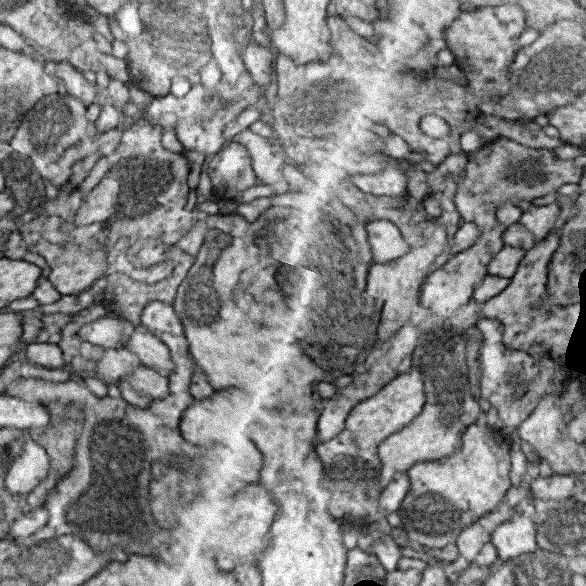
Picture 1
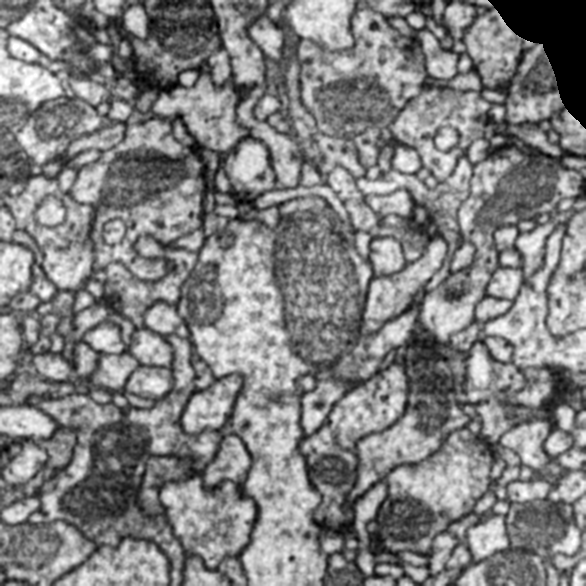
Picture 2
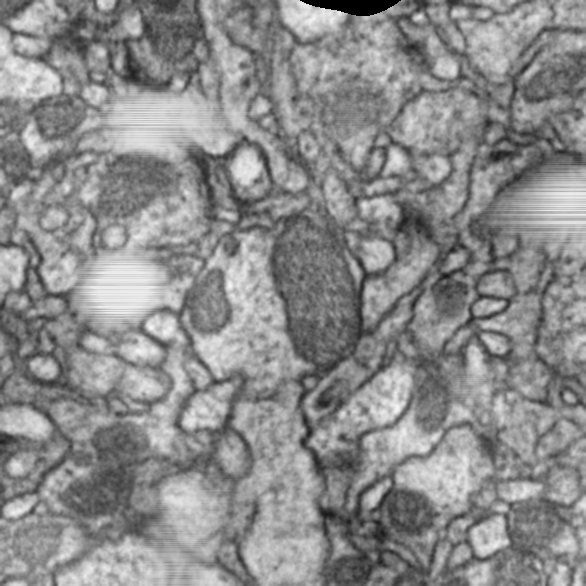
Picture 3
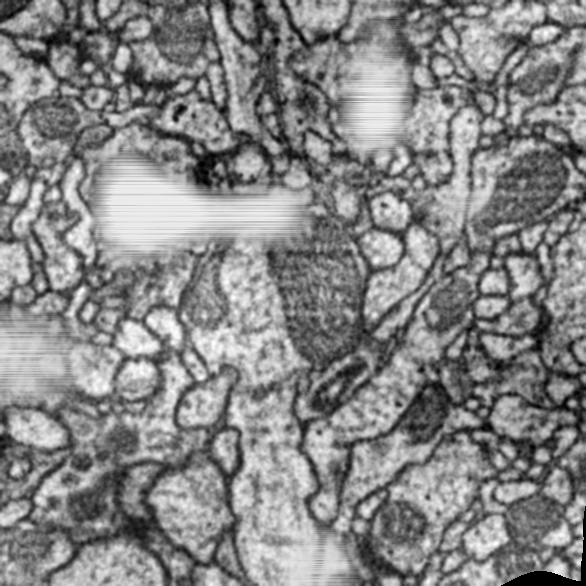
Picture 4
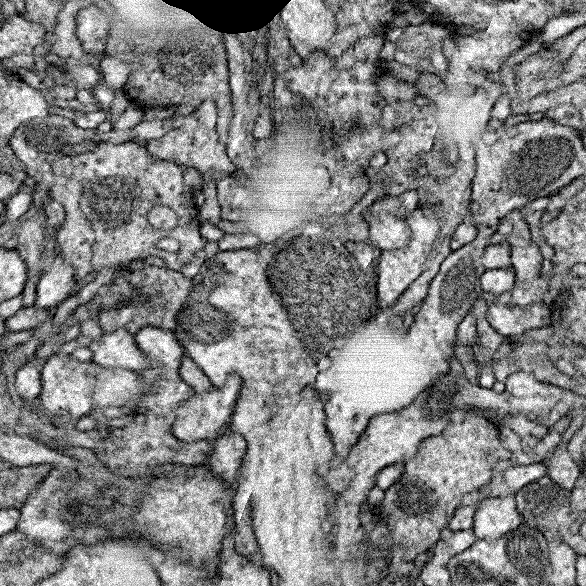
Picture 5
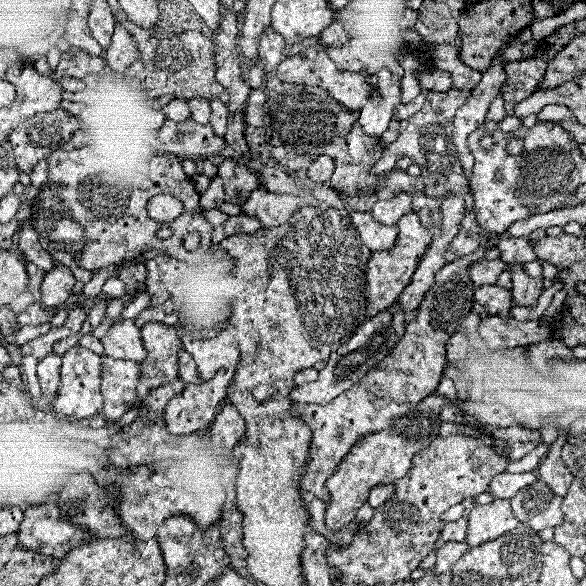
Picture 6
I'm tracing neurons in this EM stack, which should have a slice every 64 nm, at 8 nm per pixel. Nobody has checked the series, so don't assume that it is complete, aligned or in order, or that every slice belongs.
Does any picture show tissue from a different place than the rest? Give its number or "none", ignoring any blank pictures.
none

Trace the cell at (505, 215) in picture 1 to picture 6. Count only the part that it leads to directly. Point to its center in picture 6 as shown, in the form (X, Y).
(515, 250)

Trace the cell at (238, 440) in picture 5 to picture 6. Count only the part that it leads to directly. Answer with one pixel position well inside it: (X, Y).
(228, 428)

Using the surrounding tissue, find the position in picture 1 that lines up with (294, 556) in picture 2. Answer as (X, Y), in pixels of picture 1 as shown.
(312, 551)

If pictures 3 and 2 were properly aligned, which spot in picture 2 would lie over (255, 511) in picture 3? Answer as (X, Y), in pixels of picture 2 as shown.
(254, 516)

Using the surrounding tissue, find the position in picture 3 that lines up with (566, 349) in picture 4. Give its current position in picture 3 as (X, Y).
(562, 344)

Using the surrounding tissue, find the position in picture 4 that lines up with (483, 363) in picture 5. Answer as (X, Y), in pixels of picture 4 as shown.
(468, 387)

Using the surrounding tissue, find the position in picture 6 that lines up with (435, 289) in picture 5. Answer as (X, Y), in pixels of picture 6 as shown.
(427, 301)

